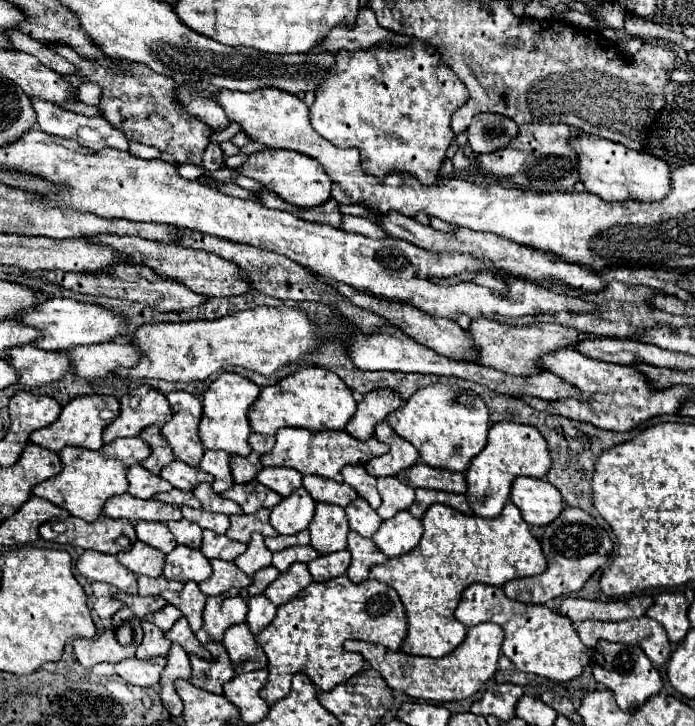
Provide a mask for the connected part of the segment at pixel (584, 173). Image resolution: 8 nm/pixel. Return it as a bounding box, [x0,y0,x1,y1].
[573,134,671,202]

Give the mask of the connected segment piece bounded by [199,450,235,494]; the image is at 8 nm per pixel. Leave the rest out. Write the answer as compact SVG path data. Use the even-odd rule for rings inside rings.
M205 450L203 458L201 458L201 464L199 468L203 472L209 472L215 476L213 480L213 488L215 492L223 492L227 488L231 488L235 482L233 482L233 476L231 476L231 468L229 468L229 454L227 452L215 452L215 450Z

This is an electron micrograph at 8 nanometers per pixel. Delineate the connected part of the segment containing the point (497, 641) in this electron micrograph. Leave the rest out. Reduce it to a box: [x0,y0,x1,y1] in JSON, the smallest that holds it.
[345,622,503,702]

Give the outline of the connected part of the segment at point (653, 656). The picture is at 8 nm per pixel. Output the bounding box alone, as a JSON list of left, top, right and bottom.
[577,616,673,666]

